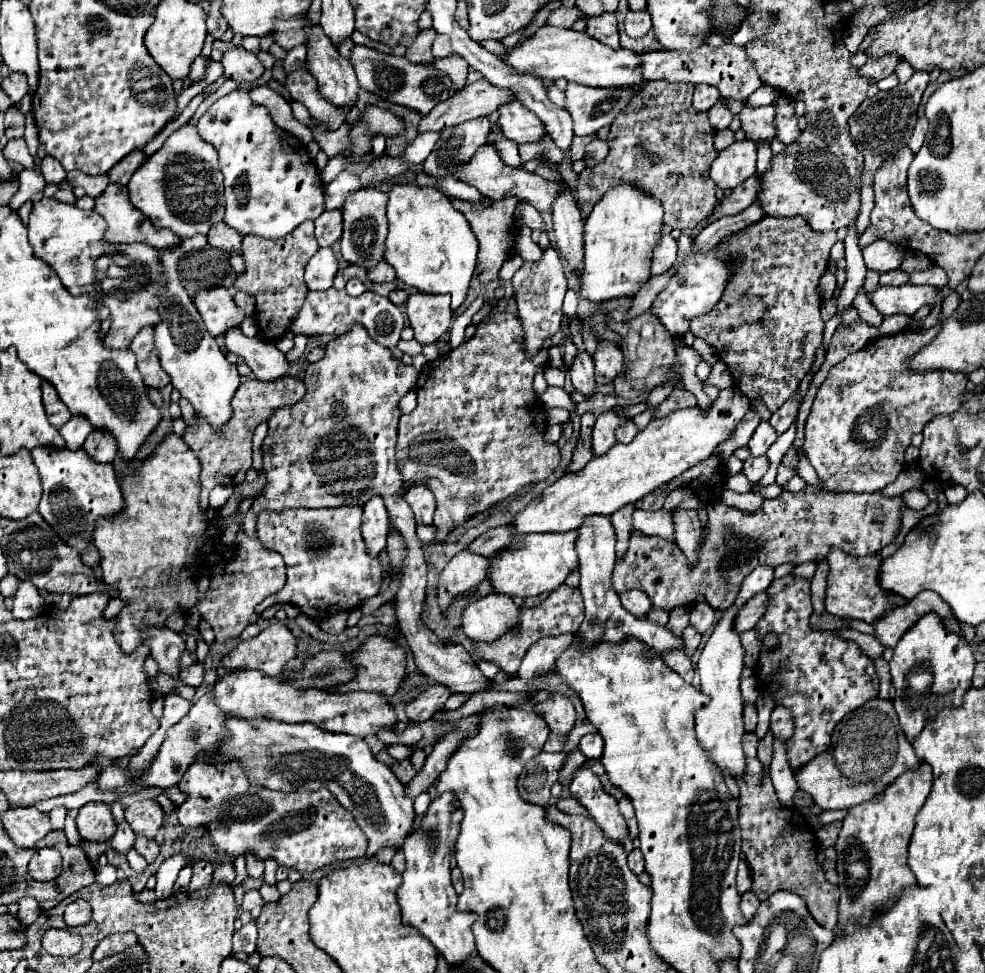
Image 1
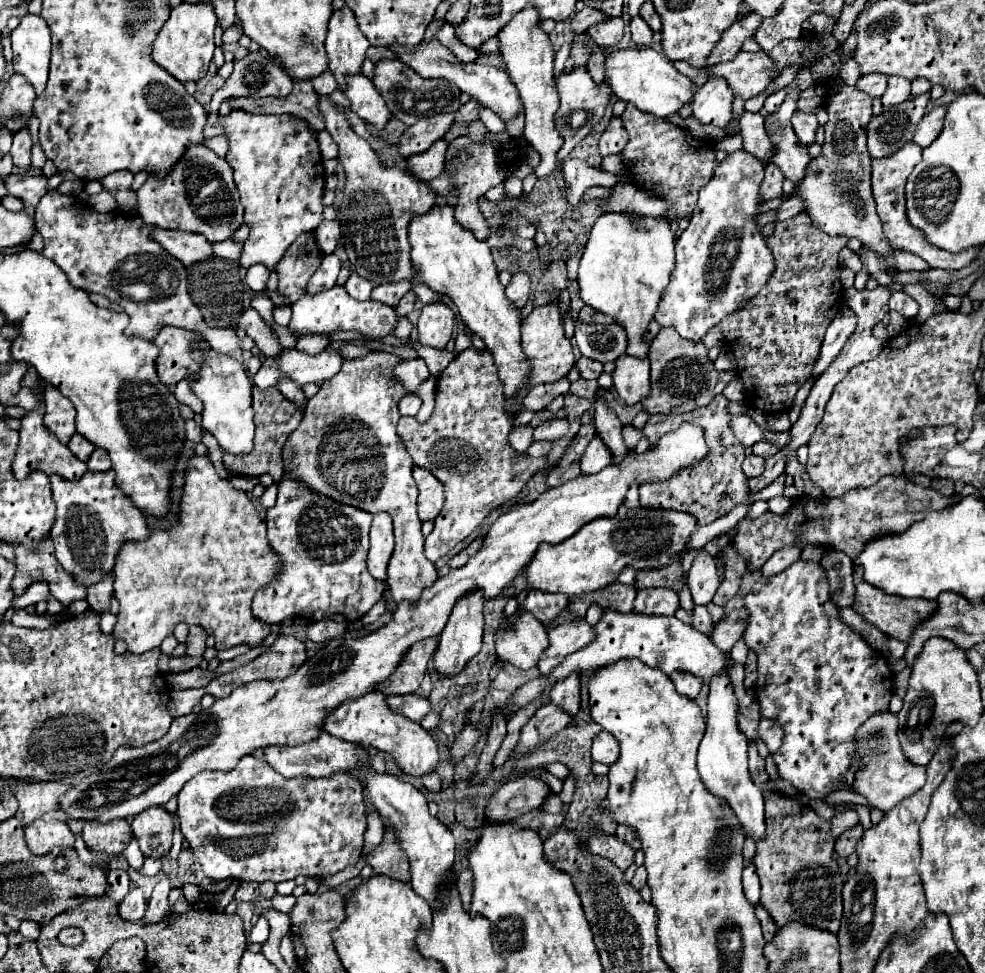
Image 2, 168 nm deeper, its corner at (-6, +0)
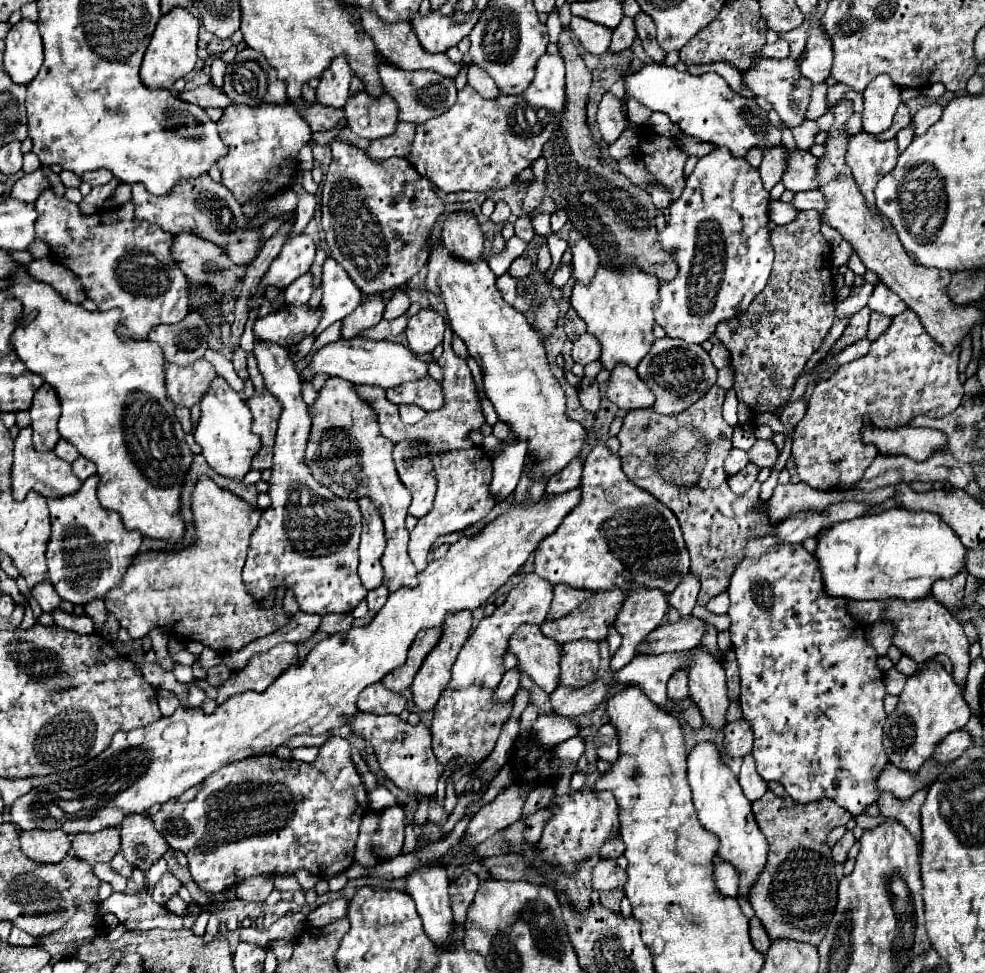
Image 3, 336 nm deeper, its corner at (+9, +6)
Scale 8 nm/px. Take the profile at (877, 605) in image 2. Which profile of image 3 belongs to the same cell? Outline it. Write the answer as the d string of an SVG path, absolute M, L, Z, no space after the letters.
M933 595L917 601L903 601L903 599L889 599L887 613L883 613L883 619L889 619L895 625L895 637L893 645L897 645L907 657L911 657L917 663L929 661L939 653L945 653L953 663L953 679L955 683L965 689L967 683L967 671L969 671L969 641L963 633L961 623L941 605L933 599Z

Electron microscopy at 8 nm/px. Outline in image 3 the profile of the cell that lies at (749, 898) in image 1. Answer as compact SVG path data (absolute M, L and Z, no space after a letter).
M757 917L751 919L749 925L751 925L751 941L753 941L753 947L755 947L759 953L765 955L765 951L769 949L769 943L771 943L771 939L769 939L765 927L761 925L761 921L759 921Z

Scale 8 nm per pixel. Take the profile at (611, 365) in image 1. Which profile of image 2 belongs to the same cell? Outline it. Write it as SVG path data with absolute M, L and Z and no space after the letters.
M620 355L616 359L616 369L612 371L614 389L626 403L638 403L650 391L650 361Z

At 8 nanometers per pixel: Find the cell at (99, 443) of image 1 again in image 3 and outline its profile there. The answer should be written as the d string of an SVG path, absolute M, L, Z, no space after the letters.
M79 457L79 459L73 463L73 473L75 473L81 481L85 481L87 477L91 477L91 475L97 473L97 467L95 467L95 463L91 463L89 459Z

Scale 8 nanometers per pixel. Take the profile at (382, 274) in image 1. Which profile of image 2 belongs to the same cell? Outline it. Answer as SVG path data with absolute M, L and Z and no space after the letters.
M392 281L392 283L384 283L372 289L372 299L380 301L384 305L396 307L396 303L400 301L400 297L404 293L408 293L412 287L412 281Z

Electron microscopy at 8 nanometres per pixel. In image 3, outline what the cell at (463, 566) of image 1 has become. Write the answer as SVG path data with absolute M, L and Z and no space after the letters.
M461 611L457 615L449 615L443 623L443 637L441 641L437 643L437 647L425 657L415 681L413 681L413 687L411 687L411 693L413 693L413 703L421 709L421 711L431 711L435 709L437 705L437 699L443 695L445 687L449 685L449 679L451 679L451 667L457 659L457 653L461 651L463 643L467 641L469 637L469 631L471 631L471 611Z

